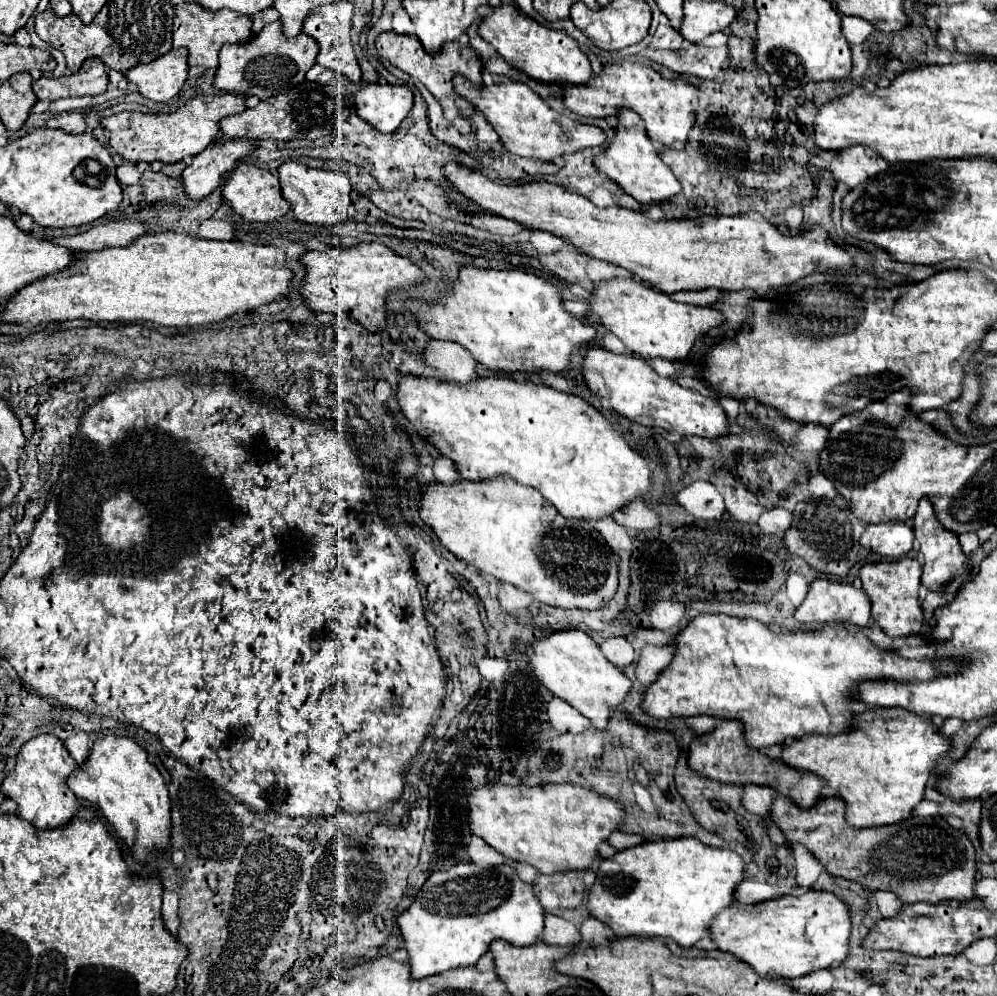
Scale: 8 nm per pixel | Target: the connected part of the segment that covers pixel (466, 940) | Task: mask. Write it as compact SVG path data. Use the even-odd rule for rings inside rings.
M460 862L448 866L444 870L434 870L420 892L416 894L414 902L406 912L398 916L398 928L404 938L404 948L408 952L408 966L412 978L420 980L426 976L434 976L446 970L474 966L478 958L488 952L492 940L502 938L512 946L530 946L540 940L544 930L544 908L540 906L538 898L532 892L532 886L522 882L510 866L496 866L496 868L478 868L468 862Z

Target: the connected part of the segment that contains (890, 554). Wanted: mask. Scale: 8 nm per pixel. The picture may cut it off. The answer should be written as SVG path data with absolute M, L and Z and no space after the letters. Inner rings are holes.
M904 522L868 524L860 542L864 548L884 558L900 558L912 550L914 530Z

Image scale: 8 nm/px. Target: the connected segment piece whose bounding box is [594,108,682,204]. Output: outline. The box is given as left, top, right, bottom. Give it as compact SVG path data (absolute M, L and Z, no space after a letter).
M620 108L616 118L618 118L616 136L612 138L612 142L602 154L594 156L594 166L600 172L604 172L610 180L614 180L618 186L622 186L624 192L630 194L640 204L658 204L676 196L682 190L682 186L672 174L672 170L660 160L658 152L654 150L644 130L644 122L636 118L636 114L628 108Z

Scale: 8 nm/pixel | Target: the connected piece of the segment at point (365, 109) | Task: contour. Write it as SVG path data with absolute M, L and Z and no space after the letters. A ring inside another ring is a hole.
M368 84L354 94L354 104L362 120L388 134L400 126L412 108L412 90L396 84Z

